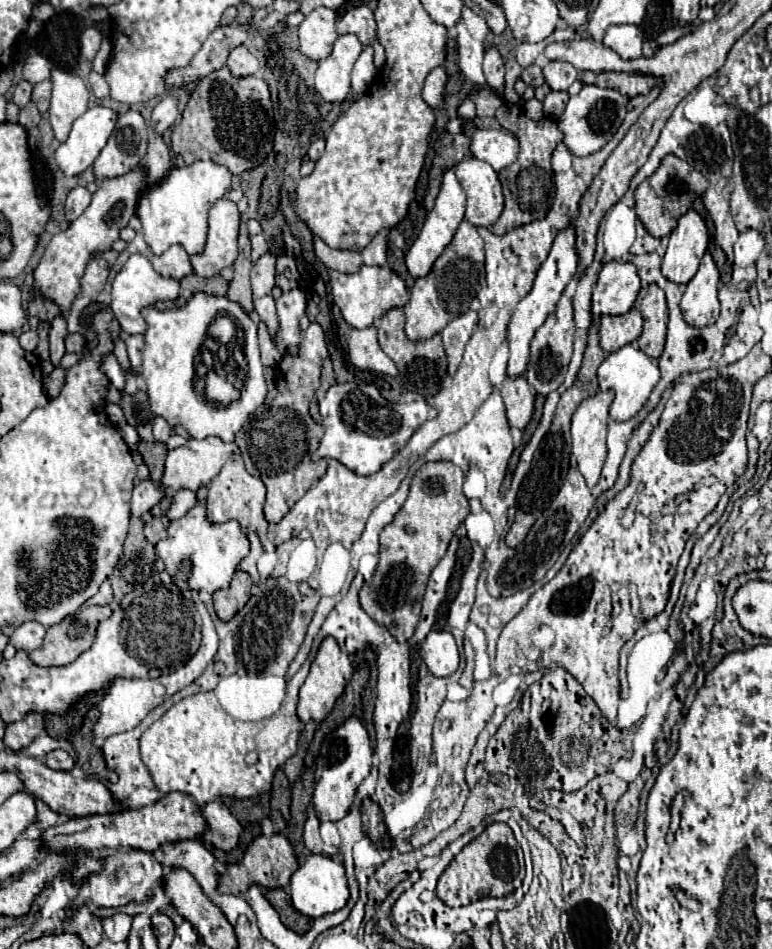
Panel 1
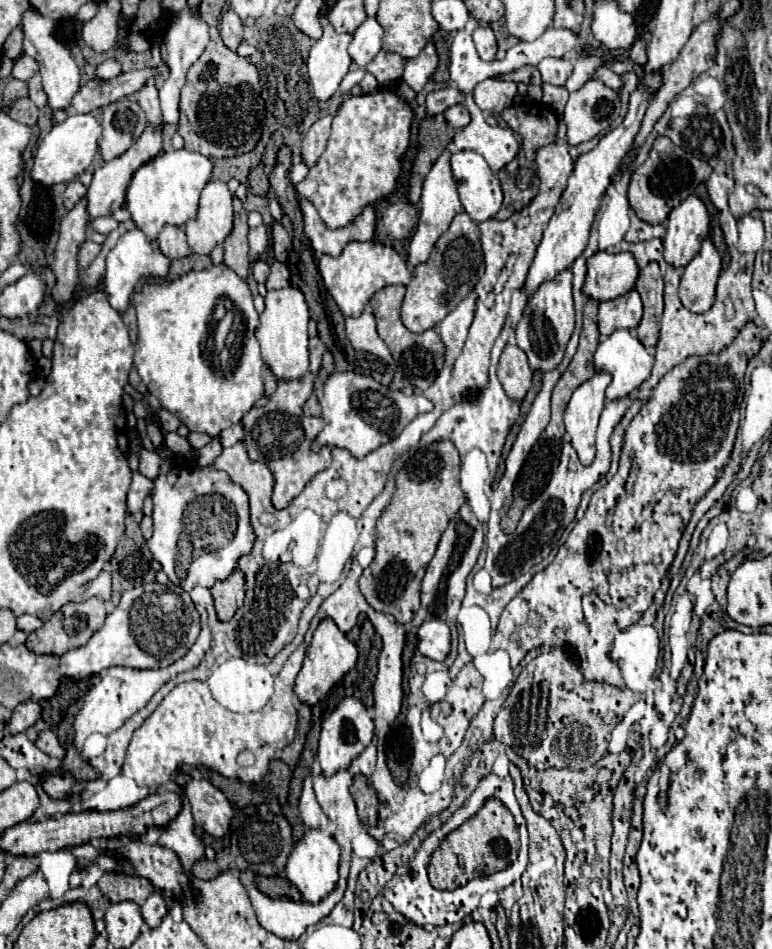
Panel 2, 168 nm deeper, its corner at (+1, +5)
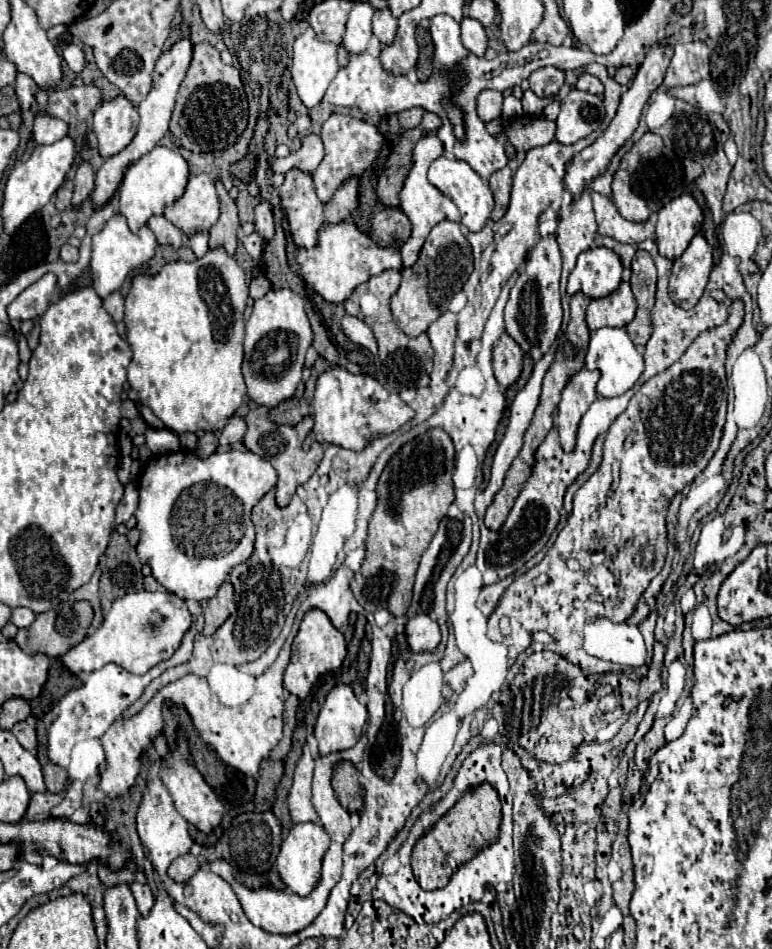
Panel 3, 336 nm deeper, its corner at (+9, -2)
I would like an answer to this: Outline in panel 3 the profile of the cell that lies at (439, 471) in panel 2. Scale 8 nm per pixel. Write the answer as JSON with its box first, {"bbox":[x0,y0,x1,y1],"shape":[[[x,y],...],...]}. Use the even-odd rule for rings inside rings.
{"bbox":[350,429,454,617],"shape":[[[440,429],[426,431],[406,443],[384,467],[378,481],[378,505],[366,537],[366,559],[350,583],[356,601],[368,613],[388,609],[394,617],[406,615],[420,557],[428,549],[440,519],[454,503],[452,475],[454,445]]]}

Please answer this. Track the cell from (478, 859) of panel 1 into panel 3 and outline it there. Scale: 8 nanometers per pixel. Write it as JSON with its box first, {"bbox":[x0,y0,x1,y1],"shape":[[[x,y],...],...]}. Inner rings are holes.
{"bbox":[412,783,500,891],"shape":[[[482,783],[480,787],[470,789],[416,845],[412,851],[412,869],[418,885],[424,891],[442,889],[448,885],[450,877],[458,871],[460,865],[470,861],[480,849],[492,845],[500,835],[500,799],[498,793]]]}

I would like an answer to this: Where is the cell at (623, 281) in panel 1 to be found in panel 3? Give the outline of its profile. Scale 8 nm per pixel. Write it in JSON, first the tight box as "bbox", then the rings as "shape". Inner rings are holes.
{"bbox":[568,247,622,299],"shape":[[[606,247],[580,253],[576,267],[568,277],[568,295],[584,293],[592,299],[606,297],[622,283],[622,261]]]}

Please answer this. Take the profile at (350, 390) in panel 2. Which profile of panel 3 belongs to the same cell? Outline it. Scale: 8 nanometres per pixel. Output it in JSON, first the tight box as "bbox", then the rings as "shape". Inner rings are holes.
{"bbox":[303,367,414,451],"shape":[[[342,367],[328,369],[318,377],[312,409],[314,409],[314,429],[306,437],[303,449],[310,449],[310,445],[318,441],[318,443],[330,443],[352,451],[364,451],[372,439],[398,431],[414,417],[414,409],[406,405],[398,397],[398,393],[386,391],[372,377],[352,375]],[[362,427],[370,429],[370,437],[364,437],[360,433]]]}

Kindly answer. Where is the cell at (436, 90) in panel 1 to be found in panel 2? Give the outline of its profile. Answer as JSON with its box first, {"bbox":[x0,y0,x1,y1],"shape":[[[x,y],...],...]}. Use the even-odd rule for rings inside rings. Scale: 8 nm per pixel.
{"bbox":[402,40,438,92],"shape":[[[428,40],[428,44],[422,48],[420,56],[416,56],[412,60],[404,60],[402,78],[414,92],[420,92],[422,86],[428,82],[428,78],[434,74],[436,66],[438,66],[438,54],[434,50],[434,44]]]}

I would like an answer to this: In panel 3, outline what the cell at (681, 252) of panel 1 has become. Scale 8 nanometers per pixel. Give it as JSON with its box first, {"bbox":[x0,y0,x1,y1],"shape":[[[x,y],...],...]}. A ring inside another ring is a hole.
{"bbox":[656,195,702,259],"shape":[[[680,195],[658,211],[656,245],[662,257],[678,259],[702,229],[702,211],[690,195]]]}

